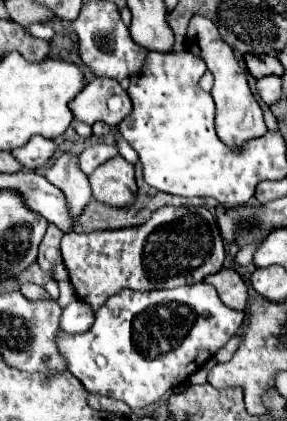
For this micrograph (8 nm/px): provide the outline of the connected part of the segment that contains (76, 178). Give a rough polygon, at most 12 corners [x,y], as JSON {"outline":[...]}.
{"outline":[[61,152],[45,178],[65,192],[73,218],[91,200],[79,154]]}

